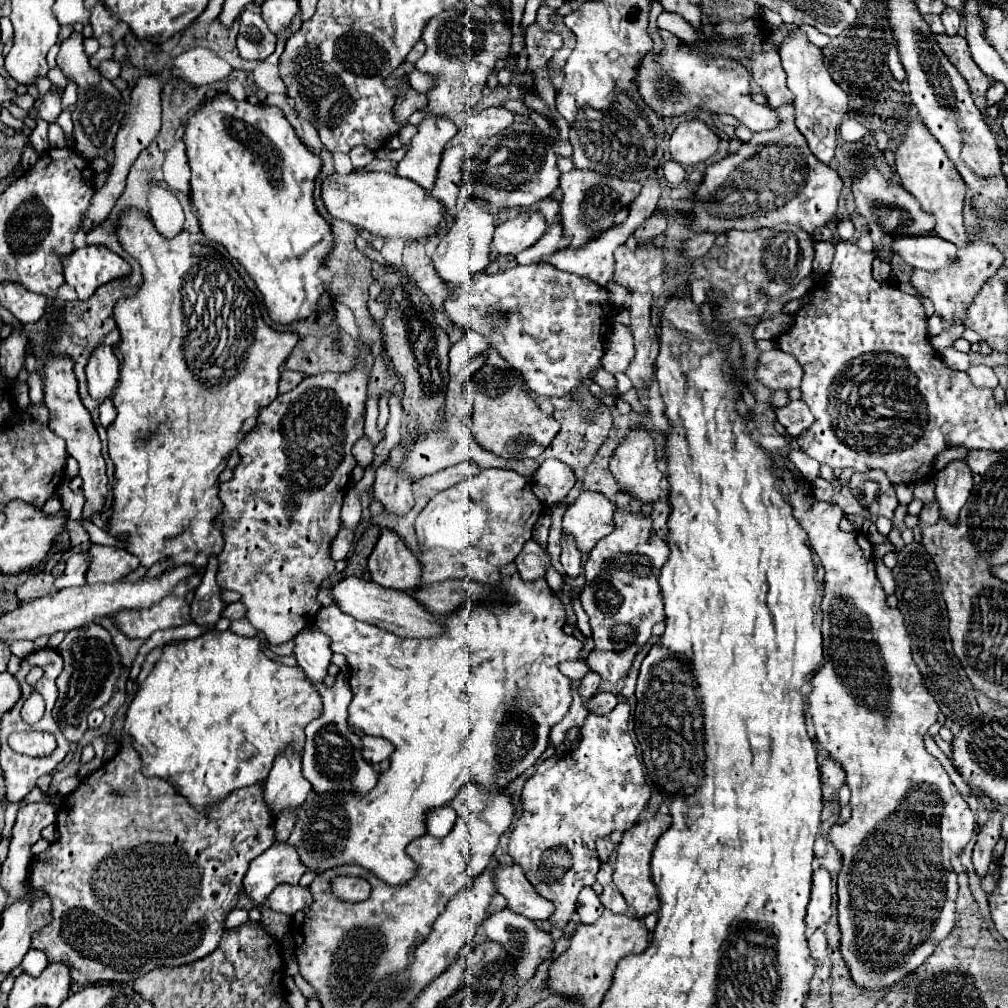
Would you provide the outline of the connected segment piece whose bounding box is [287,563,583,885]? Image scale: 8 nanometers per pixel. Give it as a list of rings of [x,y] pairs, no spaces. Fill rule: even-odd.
[[[513,563],[505,565],[501,569],[501,581],[499,581],[499,591],[509,595],[509,599],[493,599],[489,603],[481,603],[481,605],[473,605],[473,607],[463,607],[457,613],[449,615],[447,619],[443,619],[445,625],[445,635],[439,637],[431,637],[431,639],[409,639],[409,637],[399,637],[399,635],[387,635],[385,629],[379,629],[377,625],[365,623],[365,621],[357,621],[355,617],[349,617],[339,605],[329,605],[323,607],[317,613],[317,627],[331,637],[331,651],[333,653],[341,653],[345,655],[347,663],[349,663],[349,675],[351,675],[351,691],[353,691],[353,701],[349,705],[349,723],[353,727],[363,729],[367,735],[375,735],[375,737],[383,737],[387,741],[393,743],[395,751],[391,755],[391,765],[387,771],[379,773],[377,785],[373,791],[369,791],[367,795],[361,793],[315,793],[311,791],[309,797],[305,799],[305,803],[299,807],[297,813],[297,821],[295,827],[287,839],[287,845],[293,845],[301,857],[301,863],[315,873],[323,873],[329,871],[333,867],[341,867],[341,865],[361,865],[369,871],[373,871],[381,881],[389,883],[389,885],[403,885],[409,879],[413,879],[413,875],[417,875],[419,865],[413,863],[413,859],[407,855],[405,847],[417,839],[423,837],[427,833],[425,827],[425,819],[429,815],[429,811],[439,809],[443,805],[447,805],[467,783],[481,783],[481,787],[485,791],[503,791],[507,787],[507,783],[511,783],[513,779],[517,779],[521,773],[525,773],[531,765],[535,765],[535,761],[541,757],[541,753],[547,749],[549,745],[549,731],[551,727],[561,721],[571,705],[571,681],[561,675],[561,671],[557,669],[559,661],[577,661],[579,653],[583,649],[583,643],[577,641],[571,635],[563,633],[563,623],[565,623],[565,607],[563,603],[553,595],[553,591],[549,589],[545,579],[537,579],[537,581],[523,581],[517,573],[517,567]]]

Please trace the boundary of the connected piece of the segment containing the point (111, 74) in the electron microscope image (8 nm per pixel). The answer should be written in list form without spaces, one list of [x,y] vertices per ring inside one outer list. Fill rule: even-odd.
[[[115,59],[101,61],[101,65],[99,65],[99,73],[101,73],[103,77],[107,77],[107,79],[115,81],[115,79],[119,77],[119,73],[121,73],[121,63],[119,63],[119,61],[115,61]]]

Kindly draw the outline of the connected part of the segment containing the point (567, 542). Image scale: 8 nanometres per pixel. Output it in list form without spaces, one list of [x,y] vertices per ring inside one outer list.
[[[569,537],[561,539],[561,565],[569,577],[581,575],[581,551]]]

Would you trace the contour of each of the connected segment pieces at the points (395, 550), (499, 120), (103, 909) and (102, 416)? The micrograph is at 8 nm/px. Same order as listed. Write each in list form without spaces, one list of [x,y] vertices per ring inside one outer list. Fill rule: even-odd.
[[[383,529],[371,557],[371,579],[383,587],[397,591],[417,591],[421,587],[421,563],[409,551],[397,533]]]
[[[489,107],[479,111],[475,117],[471,117],[469,123],[469,133],[477,139],[489,139],[497,133],[501,133],[505,127],[513,123],[513,113],[507,111],[505,107]]]
[[[121,737],[121,747],[115,759],[109,763],[103,763],[99,771],[91,773],[79,783],[79,789],[63,797],[61,807],[57,807],[57,831],[59,839],[53,841],[43,853],[35,855],[29,865],[29,883],[33,887],[31,897],[39,897],[39,891],[45,893],[51,899],[51,923],[45,925],[43,929],[33,933],[31,947],[45,951],[49,957],[49,963],[63,963],[67,965],[73,973],[71,979],[81,985],[93,985],[97,981],[135,981],[137,977],[143,977],[145,973],[153,971],[155,967],[175,967],[175,965],[185,965],[193,963],[201,957],[207,957],[215,947],[219,945],[219,939],[223,935],[223,923],[227,913],[235,907],[239,893],[243,891],[243,877],[249,869],[249,863],[267,851],[273,845],[275,837],[275,819],[269,813],[269,807],[263,801],[263,789],[261,785],[251,785],[239,791],[233,791],[223,803],[217,803],[207,809],[207,813],[197,813],[185,797],[181,797],[167,781],[163,779],[149,779],[143,777],[141,773],[141,759],[135,753],[131,739]],[[119,789],[119,795],[113,795],[111,791]]]
[[[112,398],[106,399],[99,406],[99,421],[105,428],[109,427],[115,420],[117,411],[112,403]]]

